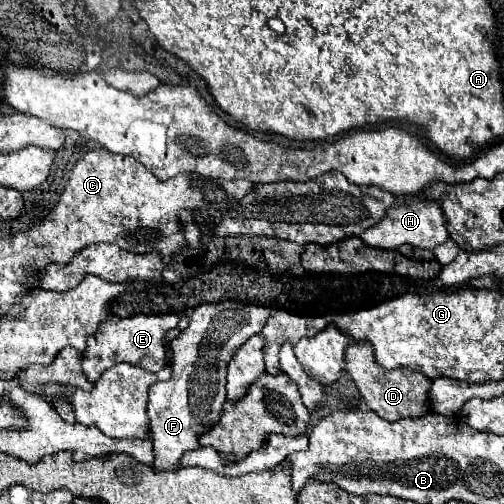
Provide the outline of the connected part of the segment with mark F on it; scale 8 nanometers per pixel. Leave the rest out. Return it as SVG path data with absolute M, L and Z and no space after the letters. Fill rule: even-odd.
M223 302L223 304L201 304L193 310L189 326L171 342L173 350L173 376L167 382L157 382L149 388L149 424L155 448L155 472L157 470L179 470L179 458L185 450L199 448L197 436L207 432L221 414L225 402L225 368L239 346L261 332L269 308L255 304ZM221 362L223 366L217 366Z

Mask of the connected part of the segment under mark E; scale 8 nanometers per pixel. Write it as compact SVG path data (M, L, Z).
M163 314L163 316L129 316L129 318L107 318L99 324L97 332L87 338L87 348L83 352L83 372L89 382L95 382L101 372L107 368L119 364L119 362L129 362L141 368L147 368L149 372L157 372L165 364L165 346L163 338L165 332L175 328L179 322L177 314Z

